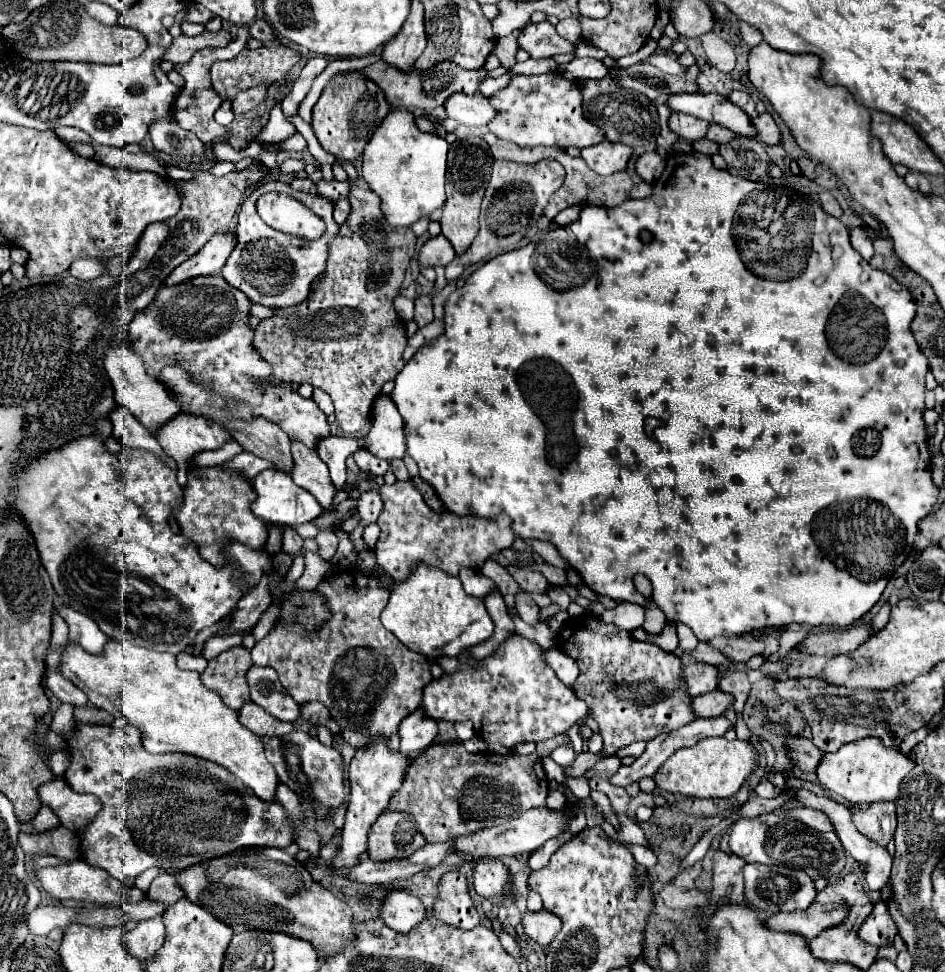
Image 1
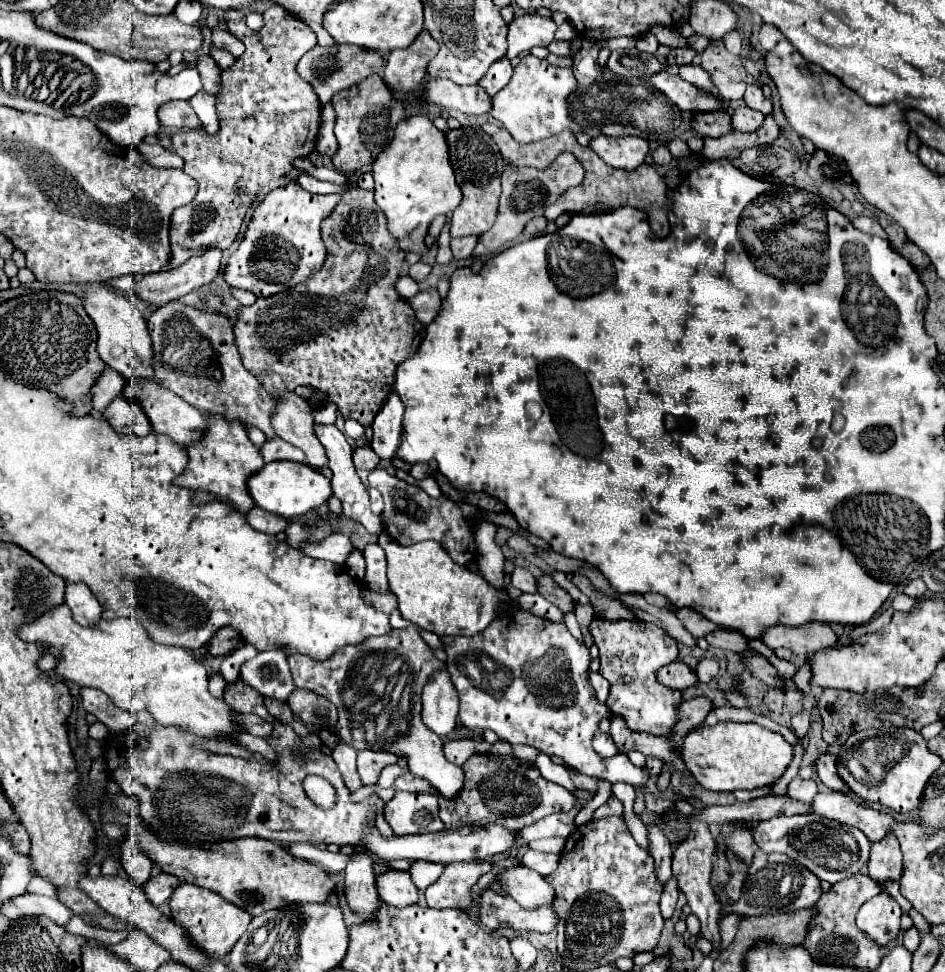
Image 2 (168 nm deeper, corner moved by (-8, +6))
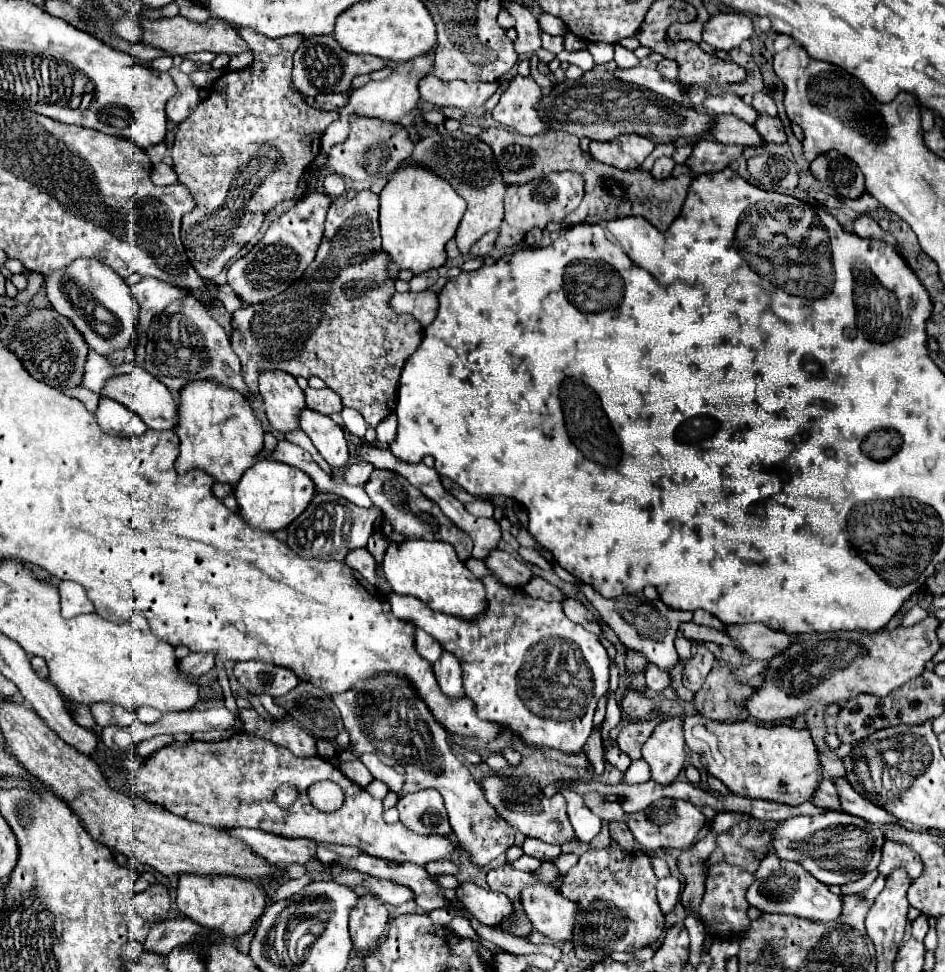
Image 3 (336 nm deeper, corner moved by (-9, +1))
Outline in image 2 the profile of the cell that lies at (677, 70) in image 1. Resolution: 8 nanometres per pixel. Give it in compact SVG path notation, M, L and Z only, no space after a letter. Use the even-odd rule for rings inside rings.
M698 63L680 65L680 77L684 77L686 81L690 81L692 85L698 85L700 89L704 89L704 91L712 91L712 93L716 95L714 87L712 87L712 83L710 83L708 71L704 71L704 69L702 69Z

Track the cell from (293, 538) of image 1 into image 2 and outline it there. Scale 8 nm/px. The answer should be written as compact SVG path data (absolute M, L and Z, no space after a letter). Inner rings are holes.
M334 533L330 537L324 537L322 541L304 541L300 545L300 553L304 555L310 555L310 557L316 557L316 559L328 559L332 563L344 563L346 561L346 555L352 553L354 545L352 541L346 537L346 535L340 535L340 533Z

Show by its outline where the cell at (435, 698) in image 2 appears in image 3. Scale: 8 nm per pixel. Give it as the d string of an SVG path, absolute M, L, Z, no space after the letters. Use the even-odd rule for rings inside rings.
M443 650L441 658L433 664L433 672L437 676L437 682L441 686L441 690L451 696L451 698L457 698L457 696L463 696L463 682L461 682L461 662L455 658L455 654Z

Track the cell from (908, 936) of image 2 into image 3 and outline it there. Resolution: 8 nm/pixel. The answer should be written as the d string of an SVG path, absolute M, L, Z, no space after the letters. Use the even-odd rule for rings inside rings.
M921 914L919 918L913 920L913 926L911 926L911 934L913 934L913 938L923 940L925 934L927 934L927 930L929 930L929 916L927 916L927 914Z

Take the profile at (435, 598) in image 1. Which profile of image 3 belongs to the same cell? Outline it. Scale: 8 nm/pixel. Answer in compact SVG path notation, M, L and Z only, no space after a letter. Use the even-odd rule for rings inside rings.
M407 540L407 542L391 542L385 560L383 574L391 588L399 594L411 594L421 598L429 608L439 610L443 614L473 618L481 614L487 606L485 586L473 572L457 558L453 546L445 542L427 542L427 540Z

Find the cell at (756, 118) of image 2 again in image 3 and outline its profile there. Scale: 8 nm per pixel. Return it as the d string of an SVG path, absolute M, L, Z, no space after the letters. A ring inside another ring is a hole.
M761 114L757 124L755 124L755 128L767 142L777 142L777 144L787 142L787 134L785 134L783 122L779 118L771 118L771 116Z

